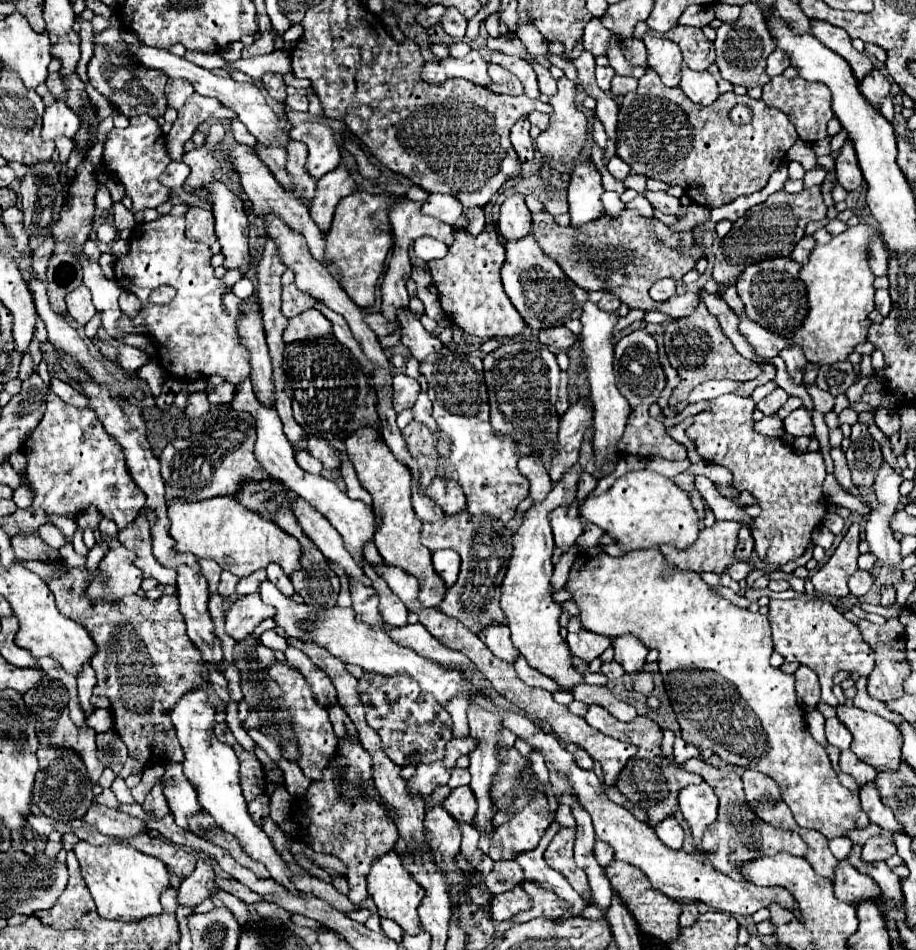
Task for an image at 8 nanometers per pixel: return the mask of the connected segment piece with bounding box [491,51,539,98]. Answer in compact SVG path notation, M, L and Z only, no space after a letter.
M492 51L491 63L499 64L505 70L509 70L511 74L515 74L521 80L523 90L525 90L525 94L529 98L539 98L537 78L535 78L535 72L533 72L533 68L531 68L531 64L527 60L521 60L517 56L507 55L499 51Z

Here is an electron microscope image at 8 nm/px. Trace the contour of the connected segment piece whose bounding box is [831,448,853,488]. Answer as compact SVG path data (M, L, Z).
M831 448L831 458L835 462L835 478L837 478L837 482L843 488L853 488L851 474L849 474L849 468L847 468L847 460L845 460L843 450L841 448Z

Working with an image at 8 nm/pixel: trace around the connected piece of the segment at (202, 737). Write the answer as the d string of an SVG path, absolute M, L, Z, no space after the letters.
M195 688L183 694L171 710L171 720L177 730L179 744L183 746L183 752L185 752L185 760L183 760L185 776L197 788L199 804L203 806L203 810L207 810L225 832L237 836L241 840L241 846L247 850L247 854L259 860L269 870L275 882L283 884L291 894L299 894L293 882L287 878L287 874L291 872L285 866L283 858L277 854L277 850L271 846L269 836L259 826L255 826L255 822L251 822L251 816L247 812L247 804L239 786L239 762L233 748L227 748L227 744L221 744L211 736L213 724L215 724L215 704L209 702L209 692L203 688Z

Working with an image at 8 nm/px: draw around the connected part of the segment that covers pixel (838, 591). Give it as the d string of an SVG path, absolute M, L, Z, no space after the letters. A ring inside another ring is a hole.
M853 524L841 544L837 546L835 554L829 562L817 570L811 578L817 594L833 594L837 598L849 596L847 580L853 572L857 572L857 558L859 558L859 524Z

